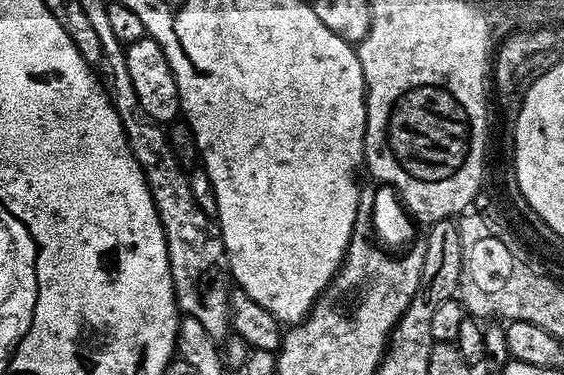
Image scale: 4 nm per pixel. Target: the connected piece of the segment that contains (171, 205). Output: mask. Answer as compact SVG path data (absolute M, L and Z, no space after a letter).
M108 31L102 34L100 47L103 50L103 59L99 66L100 78L113 98L113 106L123 123L128 145L132 147L132 153L147 179L156 214L163 225L178 310L198 320L214 342L224 342L231 331L231 279L220 226L195 202L188 174L171 151L166 130L156 121L152 121L140 106L139 97L128 74L125 47Z

